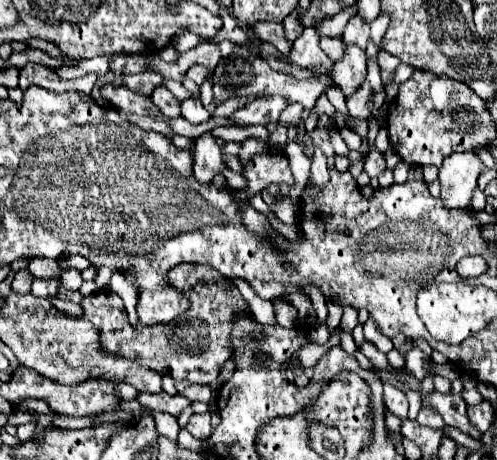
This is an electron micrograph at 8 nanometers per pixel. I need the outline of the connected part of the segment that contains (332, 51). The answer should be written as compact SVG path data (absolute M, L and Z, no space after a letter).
M321 38L321 50L331 58L331 60L339 60L343 56L343 40L341 38Z

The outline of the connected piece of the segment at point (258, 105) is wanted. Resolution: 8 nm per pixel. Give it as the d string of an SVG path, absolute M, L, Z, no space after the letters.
M279 94L263 96L251 104L247 104L243 110L237 110L231 118L237 122L237 126L253 126L253 124L269 124L279 122L279 114L287 108L287 100Z

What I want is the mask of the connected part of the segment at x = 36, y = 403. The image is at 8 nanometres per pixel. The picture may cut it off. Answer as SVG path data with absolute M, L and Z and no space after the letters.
M27 399L15 409L16 412L25 412L28 410L43 414L50 414L52 412L51 408L44 400L38 399Z

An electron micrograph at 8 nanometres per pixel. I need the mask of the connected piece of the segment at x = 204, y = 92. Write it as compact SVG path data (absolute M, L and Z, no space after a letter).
M207 82L207 84L203 84L203 86L201 86L201 102L203 102L203 106L209 110L209 114L213 114L213 112L215 112L217 104L215 104L215 100L213 100L211 82Z

